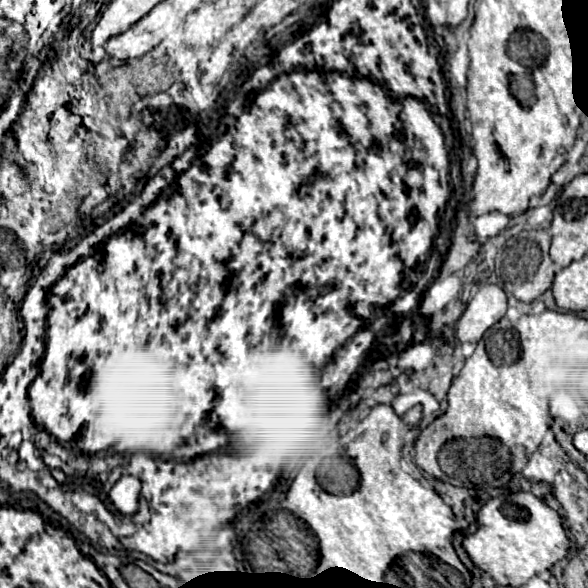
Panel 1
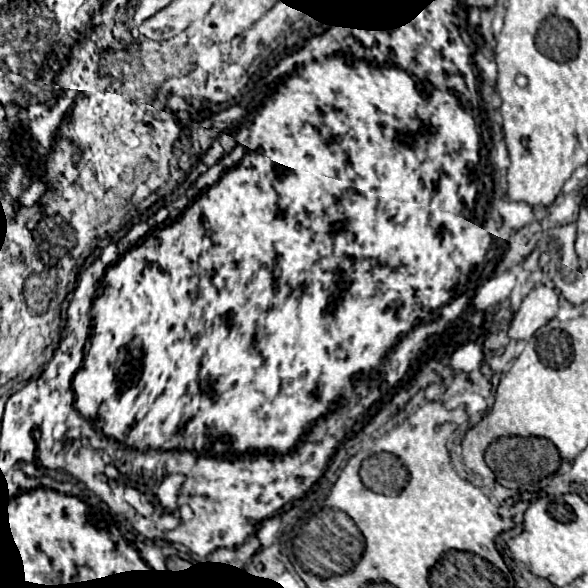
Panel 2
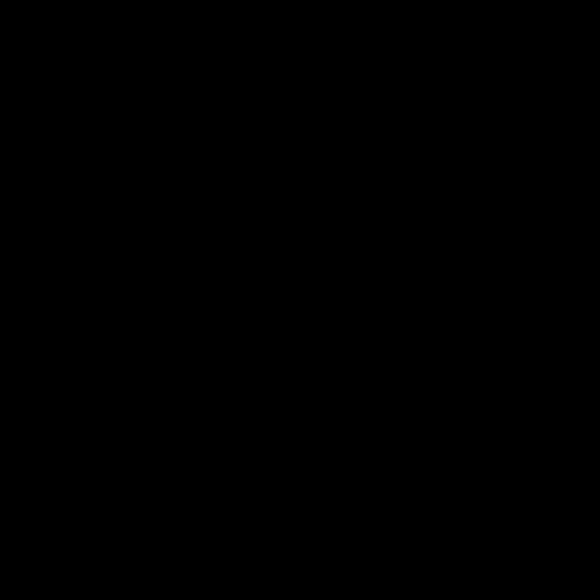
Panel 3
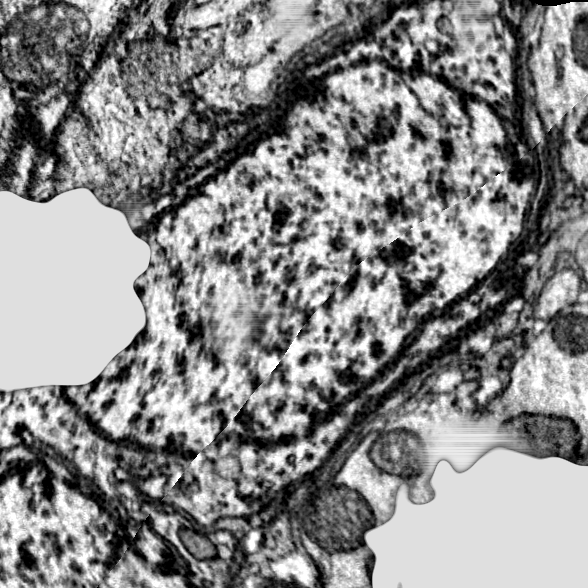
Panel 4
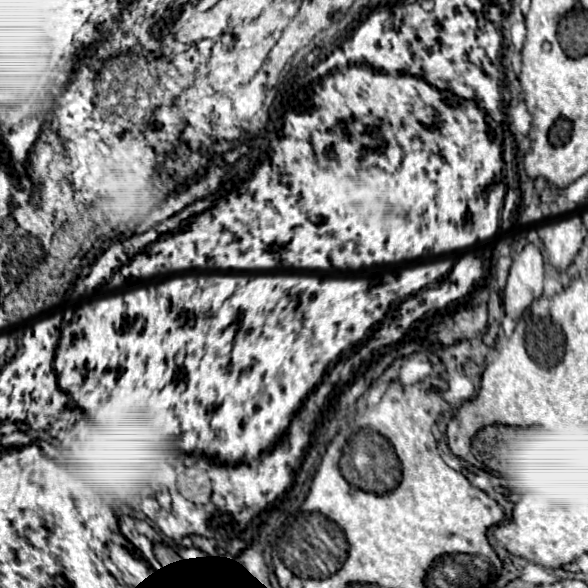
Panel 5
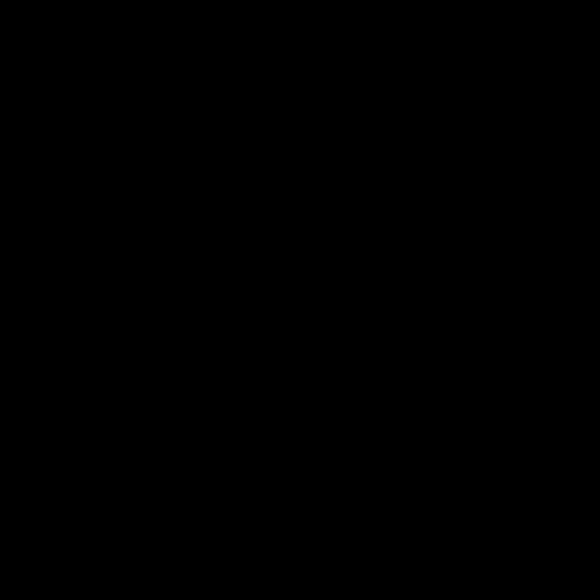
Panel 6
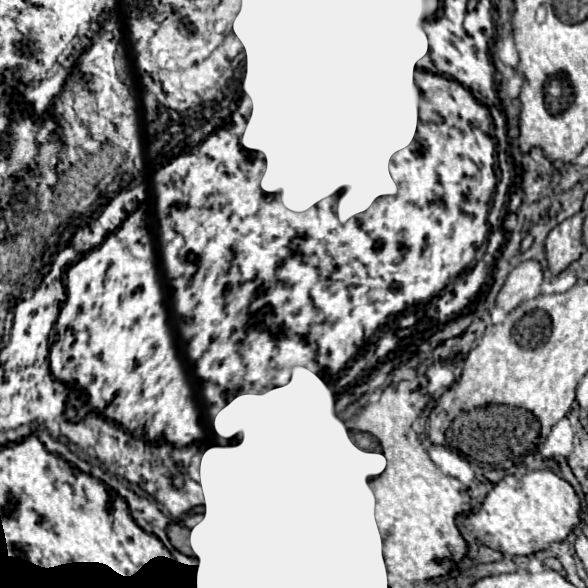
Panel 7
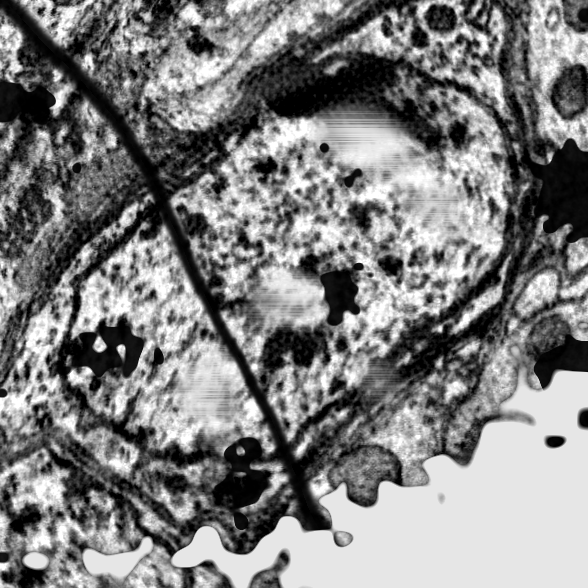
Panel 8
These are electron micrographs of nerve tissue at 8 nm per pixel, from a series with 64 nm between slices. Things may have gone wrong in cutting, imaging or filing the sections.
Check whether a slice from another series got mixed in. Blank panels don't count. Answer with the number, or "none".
none

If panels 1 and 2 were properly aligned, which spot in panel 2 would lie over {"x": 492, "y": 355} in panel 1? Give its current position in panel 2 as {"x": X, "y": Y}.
{"x": 540, "y": 357}

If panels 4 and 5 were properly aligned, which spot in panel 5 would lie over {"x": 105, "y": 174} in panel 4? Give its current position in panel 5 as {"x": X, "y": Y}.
{"x": 82, "y": 207}

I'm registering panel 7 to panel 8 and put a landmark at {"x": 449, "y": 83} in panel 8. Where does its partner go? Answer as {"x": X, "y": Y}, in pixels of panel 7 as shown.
{"x": 437, "y": 70}

